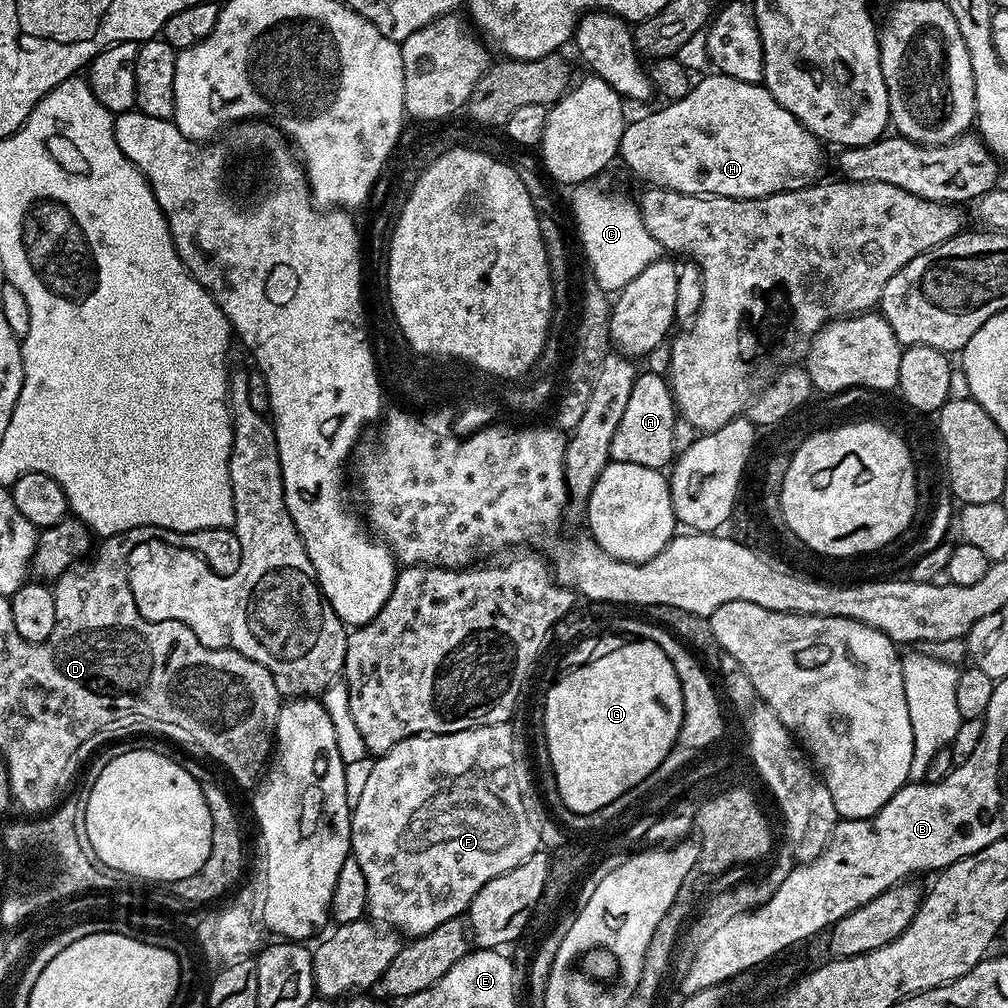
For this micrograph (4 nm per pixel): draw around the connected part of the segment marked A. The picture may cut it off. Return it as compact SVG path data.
M644 371L637 375L626 402L626 411L622 413L622 422L618 422L618 430L614 430L611 459L615 463L657 470L667 469L673 463L677 451L674 422L678 418L678 409L672 399L669 381L661 373L660 376L656 372Z

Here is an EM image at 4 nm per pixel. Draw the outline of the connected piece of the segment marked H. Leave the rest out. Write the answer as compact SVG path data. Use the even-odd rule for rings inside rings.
M711 75L705 80L697 79L680 100L665 103L665 108L640 116L625 127L618 156L634 175L641 176L645 185L666 188L669 192L729 196L739 200L793 192L821 179L825 145L805 124L798 122L790 110L783 108L763 83L751 84L729 76Z

